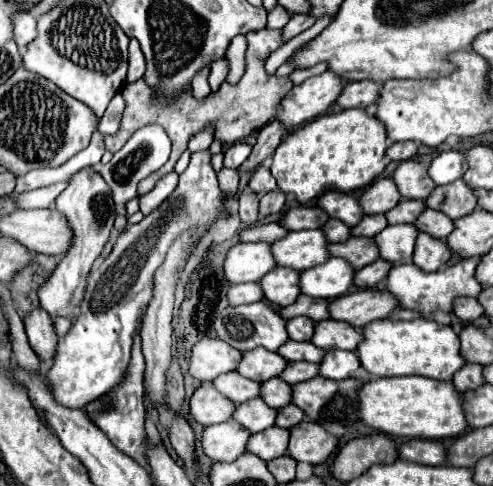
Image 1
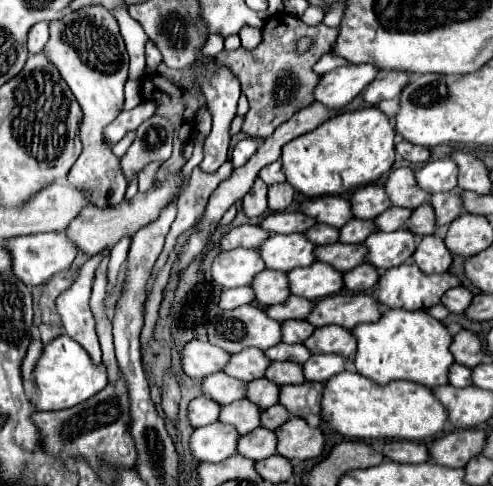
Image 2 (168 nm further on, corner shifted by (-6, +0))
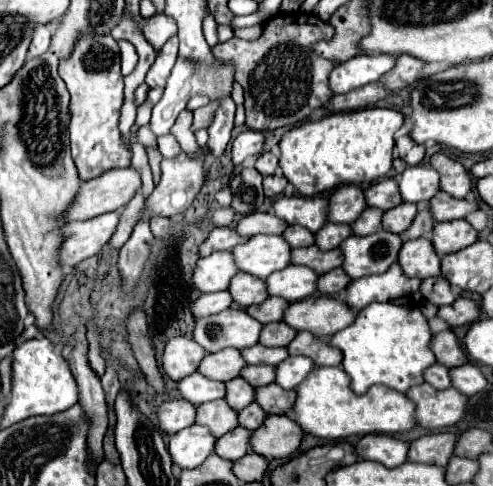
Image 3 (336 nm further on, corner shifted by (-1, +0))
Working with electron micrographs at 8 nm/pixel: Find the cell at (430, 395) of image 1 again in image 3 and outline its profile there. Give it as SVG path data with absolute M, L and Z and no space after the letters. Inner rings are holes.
M314 368L310 376L296 388L298 398L292 410L294 420L304 432L326 440L344 440L348 436L366 434L398 434L410 432L416 424L416 404L402 392L386 386L372 386L366 394L358 396L350 388L350 378L342 368Z

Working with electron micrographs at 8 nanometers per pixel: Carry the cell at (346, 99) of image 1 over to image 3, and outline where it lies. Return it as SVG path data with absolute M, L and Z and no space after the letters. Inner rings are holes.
M406 54L398 56L396 66L390 72L386 72L386 76L382 76L380 84L390 92L400 92L402 88L410 86L418 78L418 72L422 68L424 68L424 62L418 58L412 58Z

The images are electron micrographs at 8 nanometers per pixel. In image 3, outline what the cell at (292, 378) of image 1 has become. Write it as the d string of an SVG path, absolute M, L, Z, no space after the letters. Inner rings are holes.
M258 364L258 366L246 366L240 374L244 380L248 380L250 384L258 386L266 386L274 382L274 366L268 364Z

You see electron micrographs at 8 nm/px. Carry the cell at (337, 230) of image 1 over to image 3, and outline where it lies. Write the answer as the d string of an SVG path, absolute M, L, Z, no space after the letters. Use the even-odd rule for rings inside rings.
M288 226L288 228L286 228L286 232L284 232L282 236L292 244L292 248L312 246L312 244L314 244L314 240L316 240L314 232L306 230L306 228L300 228L300 226Z

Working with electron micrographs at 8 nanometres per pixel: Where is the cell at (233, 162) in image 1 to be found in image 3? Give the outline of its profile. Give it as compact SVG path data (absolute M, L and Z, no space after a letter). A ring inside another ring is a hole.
M246 130L242 132L234 142L232 142L232 164L238 166L242 164L248 156L254 156L262 150L264 144L264 136L262 132L256 130Z

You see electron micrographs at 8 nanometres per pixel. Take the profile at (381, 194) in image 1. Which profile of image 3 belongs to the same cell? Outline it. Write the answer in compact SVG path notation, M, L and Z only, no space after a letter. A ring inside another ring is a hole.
M340 186L332 196L330 196L330 208L328 208L328 220L330 222L340 222L340 224L352 224L358 220L358 214L368 208L364 190L360 186Z

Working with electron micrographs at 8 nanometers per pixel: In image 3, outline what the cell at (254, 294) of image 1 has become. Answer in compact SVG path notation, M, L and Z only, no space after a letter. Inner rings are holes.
M214 292L214 294L202 294L194 304L192 304L192 312L194 316L202 318L202 316L210 316L210 314L218 314L226 308L230 308L234 304L230 292Z

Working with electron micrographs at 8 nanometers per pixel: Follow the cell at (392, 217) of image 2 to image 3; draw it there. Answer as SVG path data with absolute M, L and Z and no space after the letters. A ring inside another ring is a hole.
M366 208L362 212L362 216L352 224L354 234L356 236L368 236L368 234L374 234L374 232L382 230L382 216L384 216L384 210Z

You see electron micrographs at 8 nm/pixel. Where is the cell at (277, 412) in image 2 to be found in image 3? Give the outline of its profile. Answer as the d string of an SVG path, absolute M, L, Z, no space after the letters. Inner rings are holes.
M250 404L248 408L240 410L238 412L238 422L240 426L248 428L248 430L254 430L254 428L260 428L260 424L266 420L266 412L262 412L262 408L258 408L258 404Z

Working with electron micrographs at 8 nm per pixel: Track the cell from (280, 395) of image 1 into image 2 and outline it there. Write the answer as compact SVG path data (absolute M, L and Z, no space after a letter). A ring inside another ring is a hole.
M257 378L247 384L247 400L259 406L261 410L267 410L269 406L279 402L279 386L271 384L267 378Z

